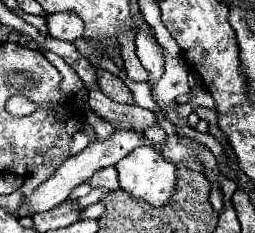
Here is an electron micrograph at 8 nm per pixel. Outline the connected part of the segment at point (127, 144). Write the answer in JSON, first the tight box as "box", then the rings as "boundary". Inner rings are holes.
{"box":[27,130,143,214],"boundary":[[[115,130],[107,140],[95,140],[91,142],[83,152],[67,158],[59,168],[57,172],[45,180],[31,196],[29,196],[29,202],[27,202],[27,208],[35,214],[35,212],[45,212],[45,210],[51,210],[55,206],[59,206],[63,200],[69,198],[69,194],[83,182],[87,182],[97,170],[101,168],[107,168],[107,166],[115,166],[121,158],[125,158],[127,154],[131,154],[135,148],[139,148],[143,142],[141,142],[141,134],[137,132],[129,132],[129,130]]]}

